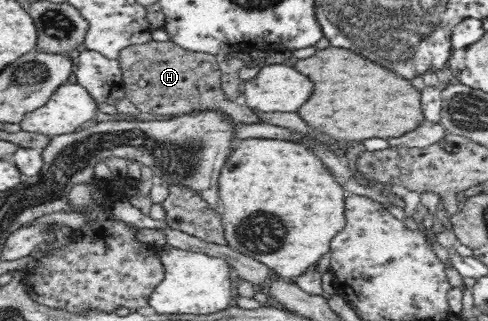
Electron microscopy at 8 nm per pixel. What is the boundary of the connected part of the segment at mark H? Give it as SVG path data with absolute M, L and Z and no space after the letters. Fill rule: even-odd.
M154 41L146 43L129 45L119 51L117 62L120 66L121 80L123 83L123 92L139 111L142 112L160 112L161 115L179 116L187 114L190 110L222 110L228 114L234 121L245 123L246 125L260 125L264 120L241 101L230 102L225 99L220 87L219 62L216 55L205 54L204 52L186 51L177 46L173 41Z

